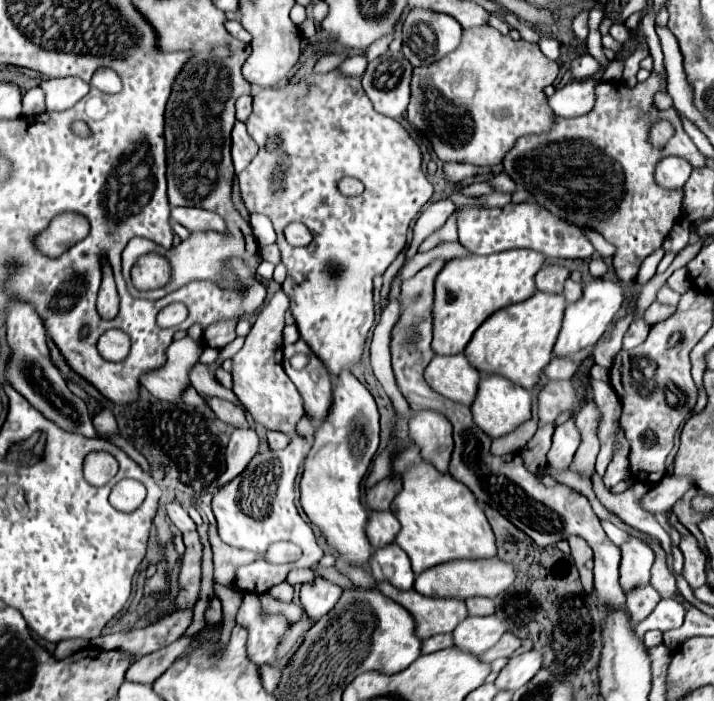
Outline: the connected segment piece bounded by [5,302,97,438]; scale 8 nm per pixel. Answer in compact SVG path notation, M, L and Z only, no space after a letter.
M13 302L9 306L7 346L9 346L9 362L7 362L5 376L7 376L9 384L19 394L23 394L47 420L55 422L61 430L75 432L75 434L81 434L87 438L97 436L97 432L91 424L91 418L87 414L85 402L67 388L67 382L63 380L61 372L53 366L53 362L49 358L47 334L45 334L43 322L31 304L25 306L25 302Z

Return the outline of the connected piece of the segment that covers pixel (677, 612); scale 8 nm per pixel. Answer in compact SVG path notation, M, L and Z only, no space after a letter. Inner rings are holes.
M661 600L657 604L657 608L649 614L647 620L643 620L641 624L635 626L637 630L637 638L643 642L643 636L647 630L673 630L679 628L685 617L685 609L683 605L675 600Z

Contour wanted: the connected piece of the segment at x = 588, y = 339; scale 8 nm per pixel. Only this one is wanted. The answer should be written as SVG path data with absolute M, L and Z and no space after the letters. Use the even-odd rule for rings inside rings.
M595 278L591 284L585 284L583 296L565 308L563 328L561 328L557 344L555 344L555 354L557 356L571 356L585 346L595 344L603 336L603 332L609 328L609 324L613 322L623 300L625 300L623 288L621 288L621 284L617 284L613 280Z

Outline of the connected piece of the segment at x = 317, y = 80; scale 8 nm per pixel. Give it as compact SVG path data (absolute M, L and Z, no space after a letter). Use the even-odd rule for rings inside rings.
M329 50L309 56L285 86L265 88L253 96L253 112L245 126L259 150L249 166L237 174L237 180L247 212L267 214L273 222L277 246L287 268L283 292L291 300L291 314L301 338L325 362L331 376L339 376L341 370L349 370L351 364L361 358L367 332L373 326L373 276L383 274L405 248L409 222L431 198L433 186L421 170L423 154L419 144L397 120L373 110L361 86L361 78L343 76L339 70L327 74L313 72L317 60L327 54ZM273 138L279 138L279 148L269 152L265 146ZM343 176L359 178L365 186L363 194L351 198L343 196L337 188L337 180ZM291 222L301 222L309 228L313 236L309 246L293 248L287 244L283 230Z

